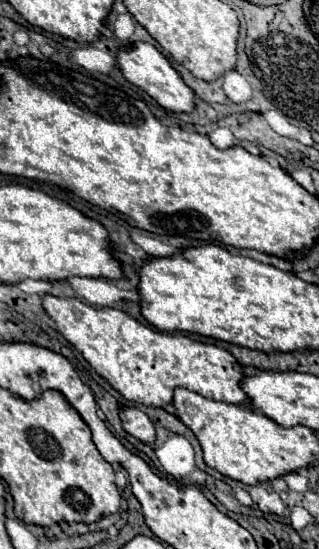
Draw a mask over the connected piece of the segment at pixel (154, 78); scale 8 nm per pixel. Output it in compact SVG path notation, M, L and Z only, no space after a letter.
M136 42L128 48L122 48L118 52L118 68L122 70L124 78L138 88L146 90L158 104L170 112L186 112L190 114L196 108L196 94L194 90L182 80L178 70L170 64L170 60L152 44L148 42Z

